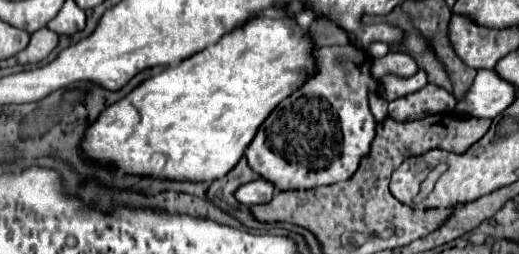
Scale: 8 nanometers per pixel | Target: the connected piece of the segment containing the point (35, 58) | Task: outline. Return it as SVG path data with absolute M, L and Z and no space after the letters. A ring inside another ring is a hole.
M48 27L38 29L38 31L32 33L30 45L16 55L16 61L18 61L20 65L40 63L40 61L44 61L44 59L54 51L56 45L58 45L58 35L56 35L54 31L50 31Z

